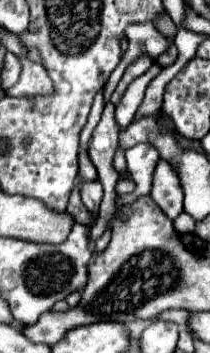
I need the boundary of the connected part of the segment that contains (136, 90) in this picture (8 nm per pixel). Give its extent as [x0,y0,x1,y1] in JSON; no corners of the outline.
[115,64,161,130]

